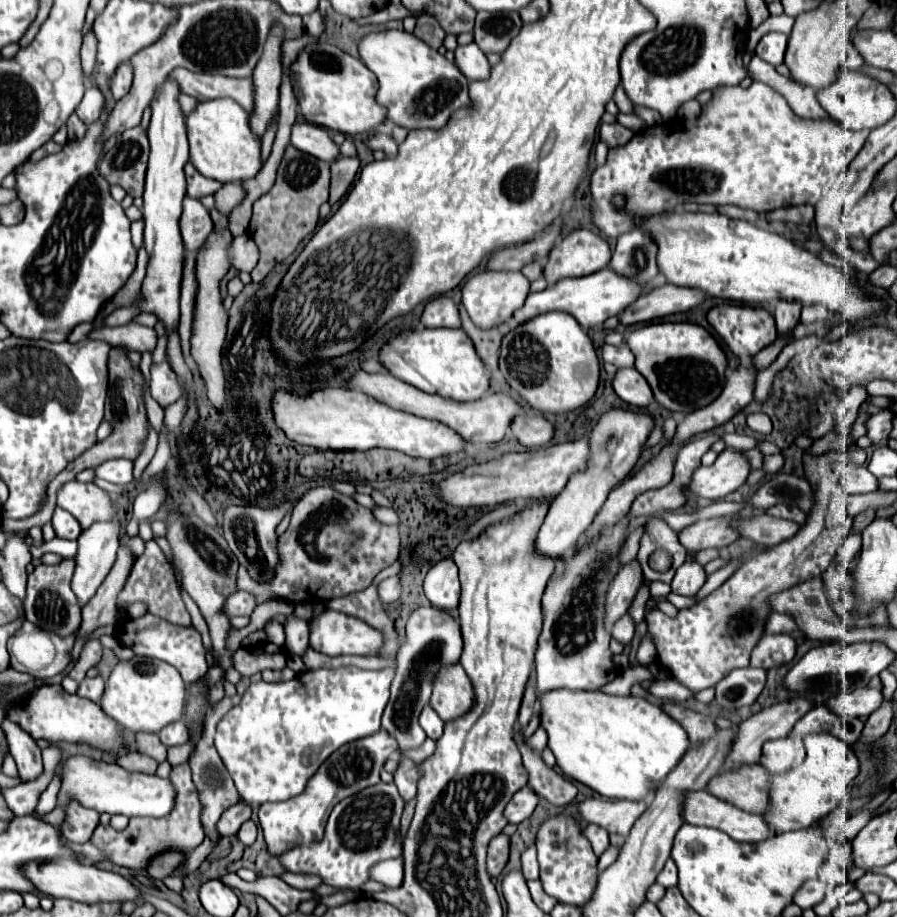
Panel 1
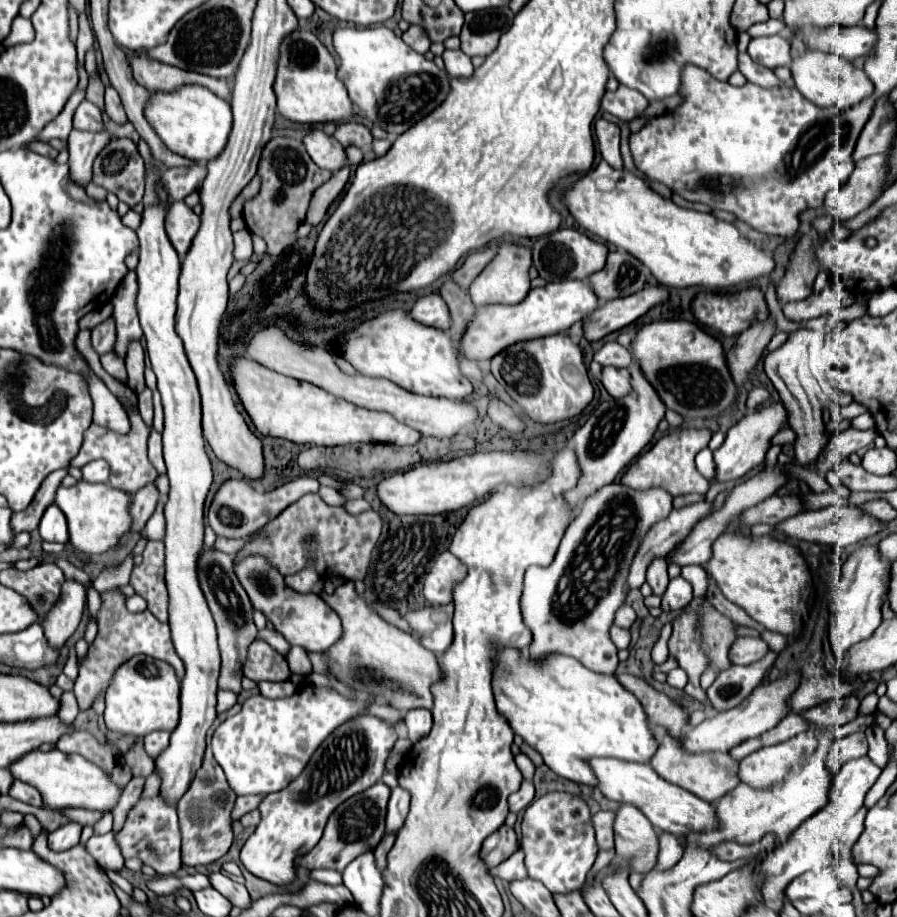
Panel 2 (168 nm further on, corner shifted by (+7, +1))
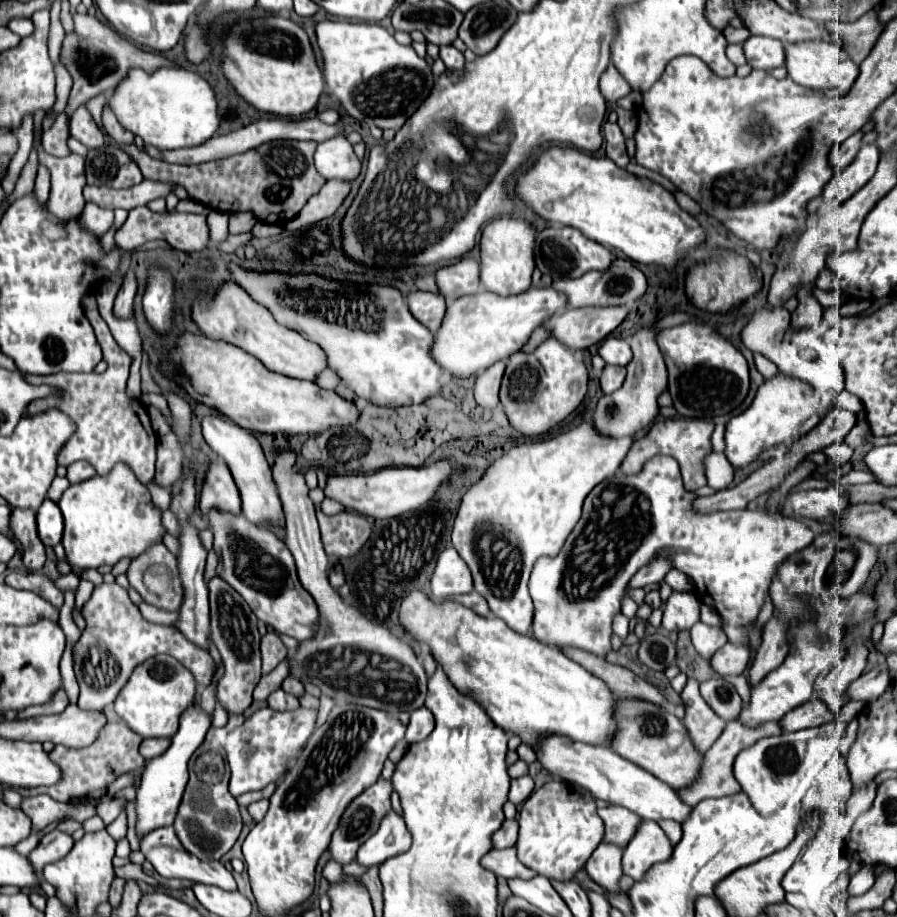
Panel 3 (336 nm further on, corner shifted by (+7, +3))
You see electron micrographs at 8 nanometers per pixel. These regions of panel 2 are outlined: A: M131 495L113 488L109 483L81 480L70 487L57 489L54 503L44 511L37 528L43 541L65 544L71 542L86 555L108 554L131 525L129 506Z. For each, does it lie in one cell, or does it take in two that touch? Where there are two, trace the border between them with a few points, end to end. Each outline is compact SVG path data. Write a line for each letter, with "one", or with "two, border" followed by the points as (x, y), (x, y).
A: two, border (55, 502), (55, 505), (65, 517), (69, 541)

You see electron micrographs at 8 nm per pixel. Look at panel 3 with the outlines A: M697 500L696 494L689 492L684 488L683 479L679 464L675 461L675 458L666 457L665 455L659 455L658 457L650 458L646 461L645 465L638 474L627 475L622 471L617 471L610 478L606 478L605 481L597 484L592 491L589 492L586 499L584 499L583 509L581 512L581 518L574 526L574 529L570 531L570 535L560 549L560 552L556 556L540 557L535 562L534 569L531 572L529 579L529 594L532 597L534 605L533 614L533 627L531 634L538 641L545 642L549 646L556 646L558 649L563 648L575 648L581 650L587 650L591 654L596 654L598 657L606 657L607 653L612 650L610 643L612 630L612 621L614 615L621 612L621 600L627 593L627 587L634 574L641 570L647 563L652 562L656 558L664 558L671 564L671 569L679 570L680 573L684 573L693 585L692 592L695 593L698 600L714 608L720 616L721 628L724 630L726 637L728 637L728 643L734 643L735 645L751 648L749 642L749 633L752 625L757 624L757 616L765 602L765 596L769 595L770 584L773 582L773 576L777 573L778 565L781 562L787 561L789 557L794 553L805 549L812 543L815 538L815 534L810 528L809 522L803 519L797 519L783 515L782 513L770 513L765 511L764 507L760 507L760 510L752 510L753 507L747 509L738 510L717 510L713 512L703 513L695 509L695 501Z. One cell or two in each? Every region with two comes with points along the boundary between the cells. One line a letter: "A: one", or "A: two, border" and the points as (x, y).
A: one

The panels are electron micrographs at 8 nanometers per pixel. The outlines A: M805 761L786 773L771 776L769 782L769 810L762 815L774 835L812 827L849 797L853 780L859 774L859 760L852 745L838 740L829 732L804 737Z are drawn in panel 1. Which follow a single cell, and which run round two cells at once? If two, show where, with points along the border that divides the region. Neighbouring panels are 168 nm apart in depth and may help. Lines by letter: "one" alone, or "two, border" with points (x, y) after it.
A: one

